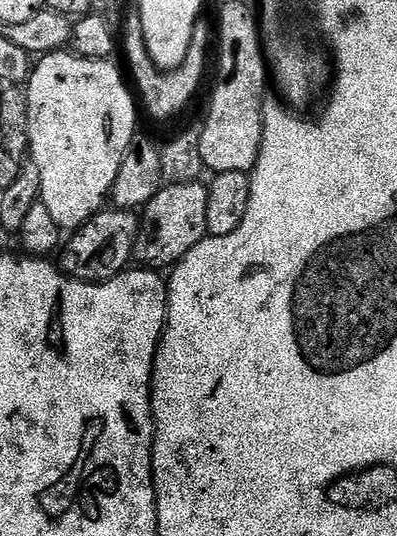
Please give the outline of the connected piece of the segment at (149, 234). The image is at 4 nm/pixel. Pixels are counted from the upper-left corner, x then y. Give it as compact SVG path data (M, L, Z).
M204 182L171 183L162 186L155 197L139 215L137 240L133 253L138 263L145 269L172 269L178 261L195 249L199 241L207 238L207 197L208 186Z

